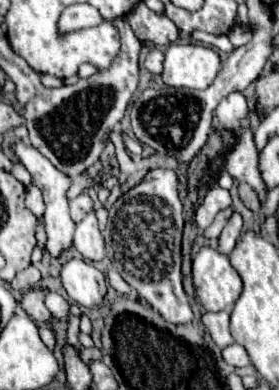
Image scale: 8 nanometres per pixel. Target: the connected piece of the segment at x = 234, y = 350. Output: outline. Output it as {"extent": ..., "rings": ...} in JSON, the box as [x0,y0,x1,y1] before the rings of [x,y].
{"extent":[223,343,251,367],"rings":[[[239,343],[227,345],[227,347],[223,349],[223,359],[225,359],[229,365],[233,365],[233,367],[247,367],[247,365],[251,363],[245,347],[239,345]]]}

